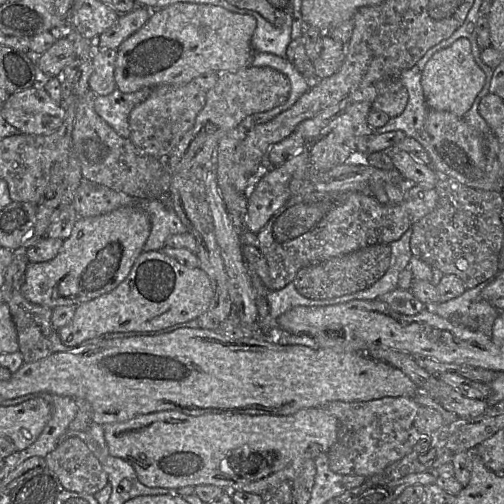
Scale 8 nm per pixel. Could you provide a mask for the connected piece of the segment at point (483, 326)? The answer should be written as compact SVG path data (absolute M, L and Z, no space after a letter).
M487 280L478 286L466 289L460 296L443 303L426 305L427 311L433 311L454 325L477 330L492 337L492 328L500 311L482 299L481 292L489 284Z

